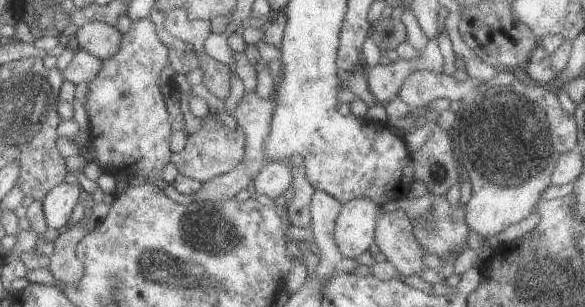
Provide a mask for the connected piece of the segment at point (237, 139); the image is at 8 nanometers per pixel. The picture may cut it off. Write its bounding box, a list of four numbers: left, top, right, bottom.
[171,115,248,184]

